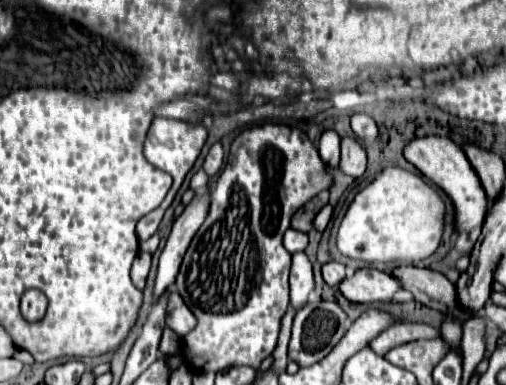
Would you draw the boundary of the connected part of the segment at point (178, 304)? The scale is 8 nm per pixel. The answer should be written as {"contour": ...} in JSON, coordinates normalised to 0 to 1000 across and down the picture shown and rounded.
{"contour":[[[352,758],[336,764],[336,784],[332,784],[332,821],[328,821],[328,847],[340,852],[352,873],[364,873],[368,862],[383,857],[387,831],[379,805],[360,784]]]}

